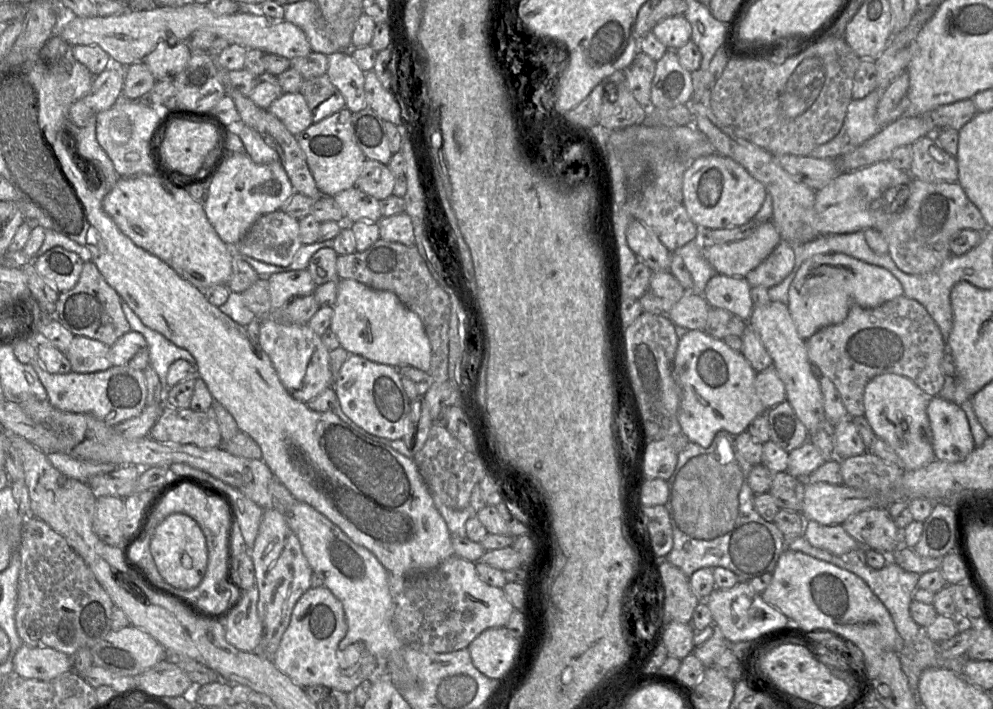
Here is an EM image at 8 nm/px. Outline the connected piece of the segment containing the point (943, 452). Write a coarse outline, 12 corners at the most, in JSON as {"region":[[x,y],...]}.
{"region":[[931,397],[936,460],[960,462],[976,448],[959,405]]}

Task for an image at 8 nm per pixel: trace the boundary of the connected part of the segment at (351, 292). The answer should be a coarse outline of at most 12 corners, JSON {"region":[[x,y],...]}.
{"region":[[338,279],[349,354],[428,372],[423,324],[391,291]]}

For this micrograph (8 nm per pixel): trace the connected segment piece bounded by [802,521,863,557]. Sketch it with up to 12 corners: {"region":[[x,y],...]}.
{"region":[[807,521],[802,535],[839,557],[863,547],[843,525]]}

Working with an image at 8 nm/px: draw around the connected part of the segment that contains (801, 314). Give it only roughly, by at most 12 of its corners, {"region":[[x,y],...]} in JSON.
{"region":[[844,253],[802,263],[787,307],[807,340],[904,293],[885,268]]}

